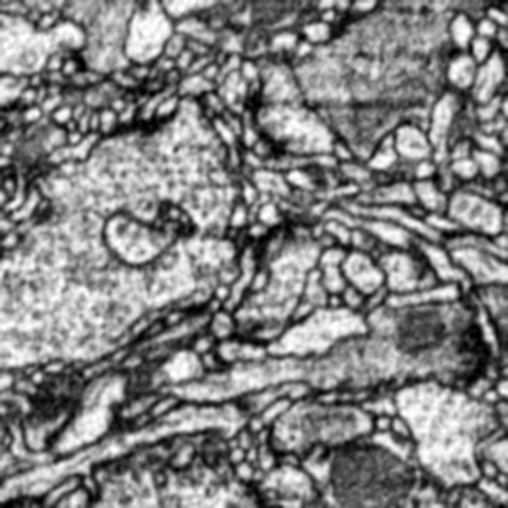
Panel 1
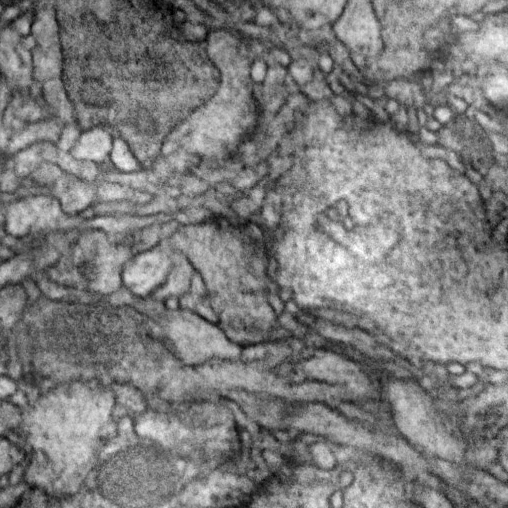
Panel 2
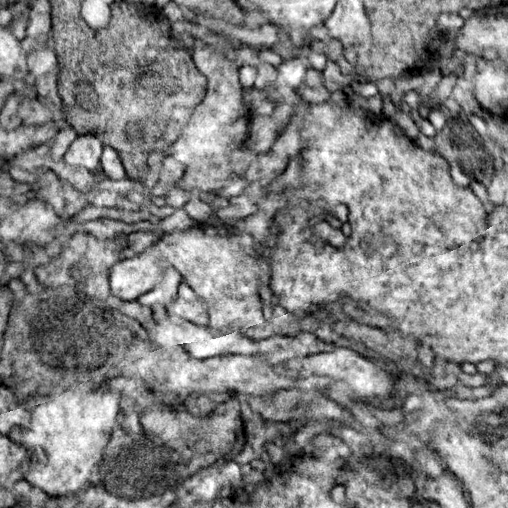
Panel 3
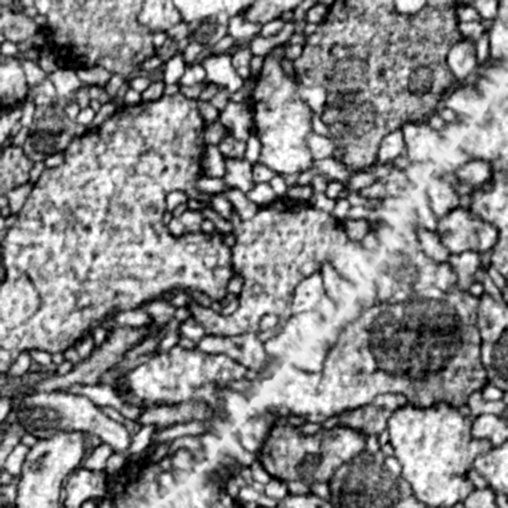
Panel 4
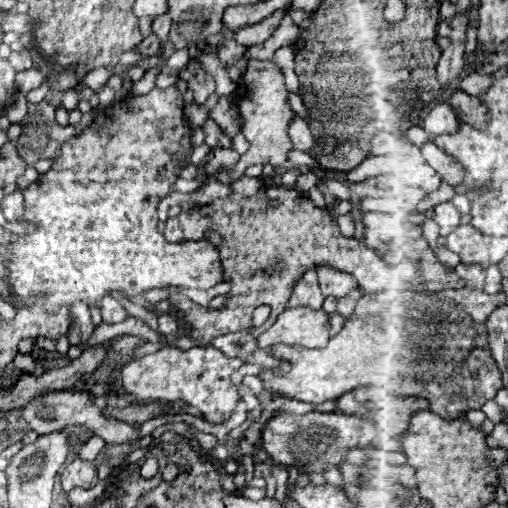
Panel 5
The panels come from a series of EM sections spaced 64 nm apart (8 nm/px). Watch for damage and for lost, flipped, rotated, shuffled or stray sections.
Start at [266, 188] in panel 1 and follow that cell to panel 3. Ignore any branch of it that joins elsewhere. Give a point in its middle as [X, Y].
[267, 165]

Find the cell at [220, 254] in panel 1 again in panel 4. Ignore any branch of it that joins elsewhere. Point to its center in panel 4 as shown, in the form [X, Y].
[91, 238]

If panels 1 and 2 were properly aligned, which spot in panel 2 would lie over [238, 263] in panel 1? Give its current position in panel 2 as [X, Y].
[269, 263]

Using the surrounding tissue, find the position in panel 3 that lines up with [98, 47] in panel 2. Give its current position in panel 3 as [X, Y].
[90, 52]

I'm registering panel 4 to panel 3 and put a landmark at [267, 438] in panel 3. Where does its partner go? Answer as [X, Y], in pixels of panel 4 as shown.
[234, 452]

